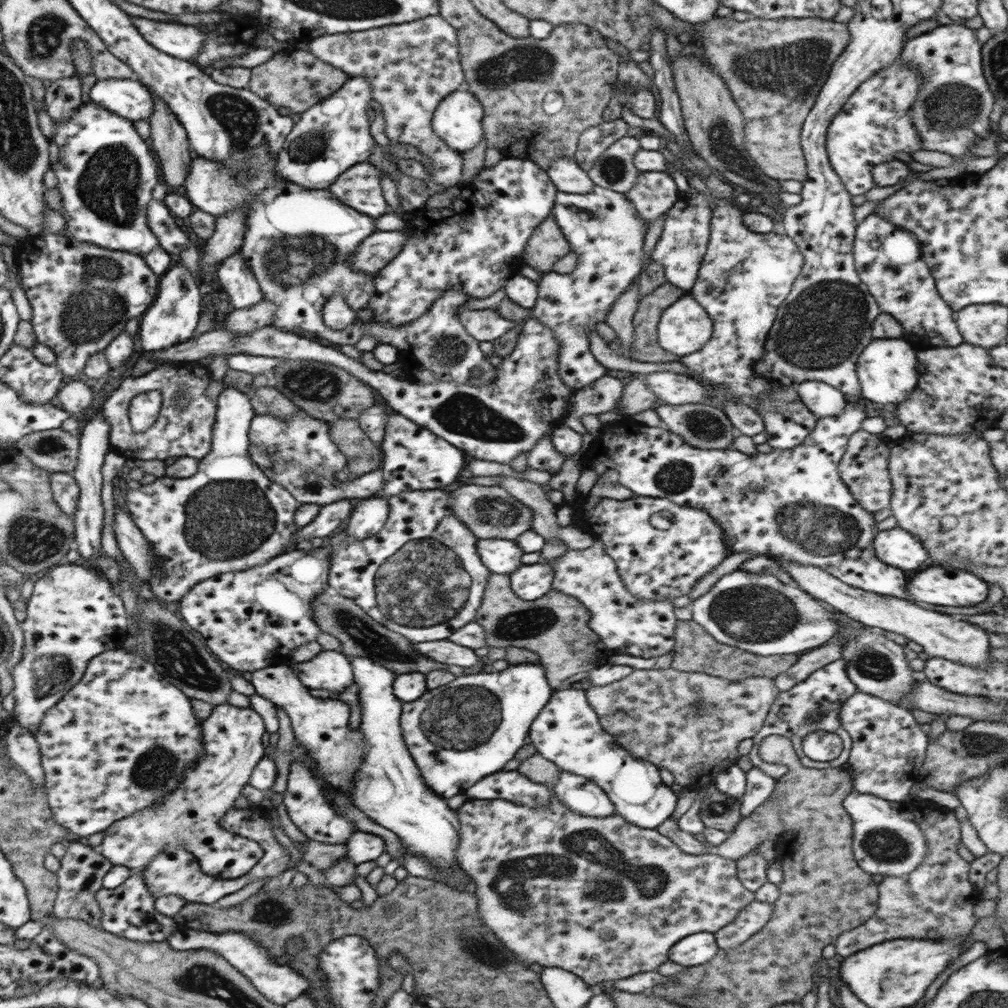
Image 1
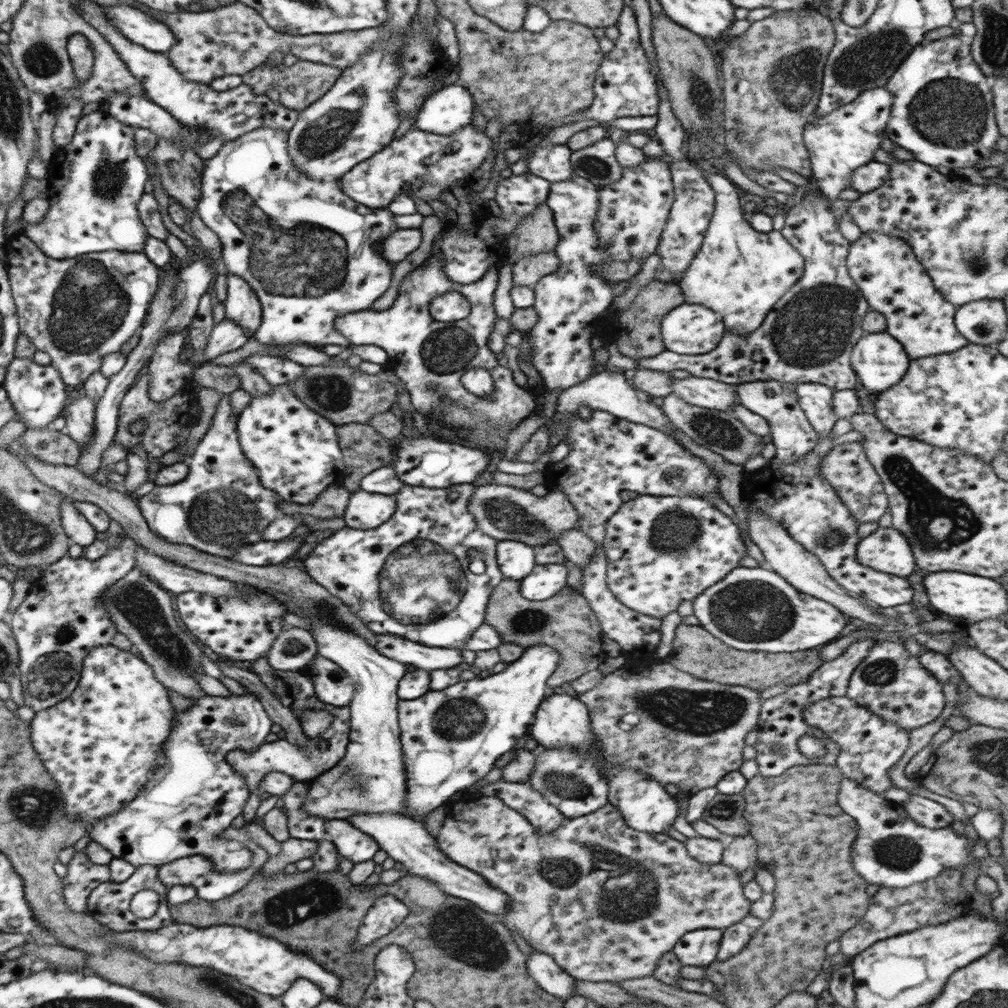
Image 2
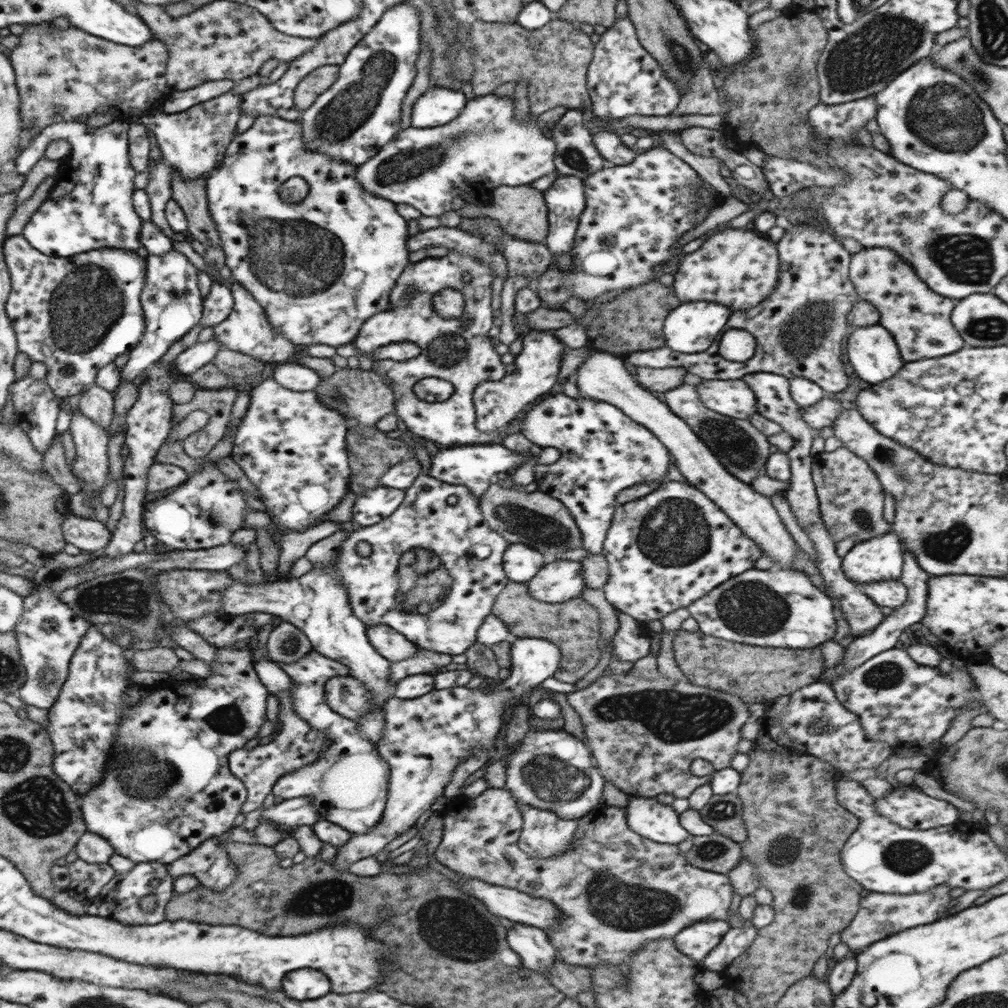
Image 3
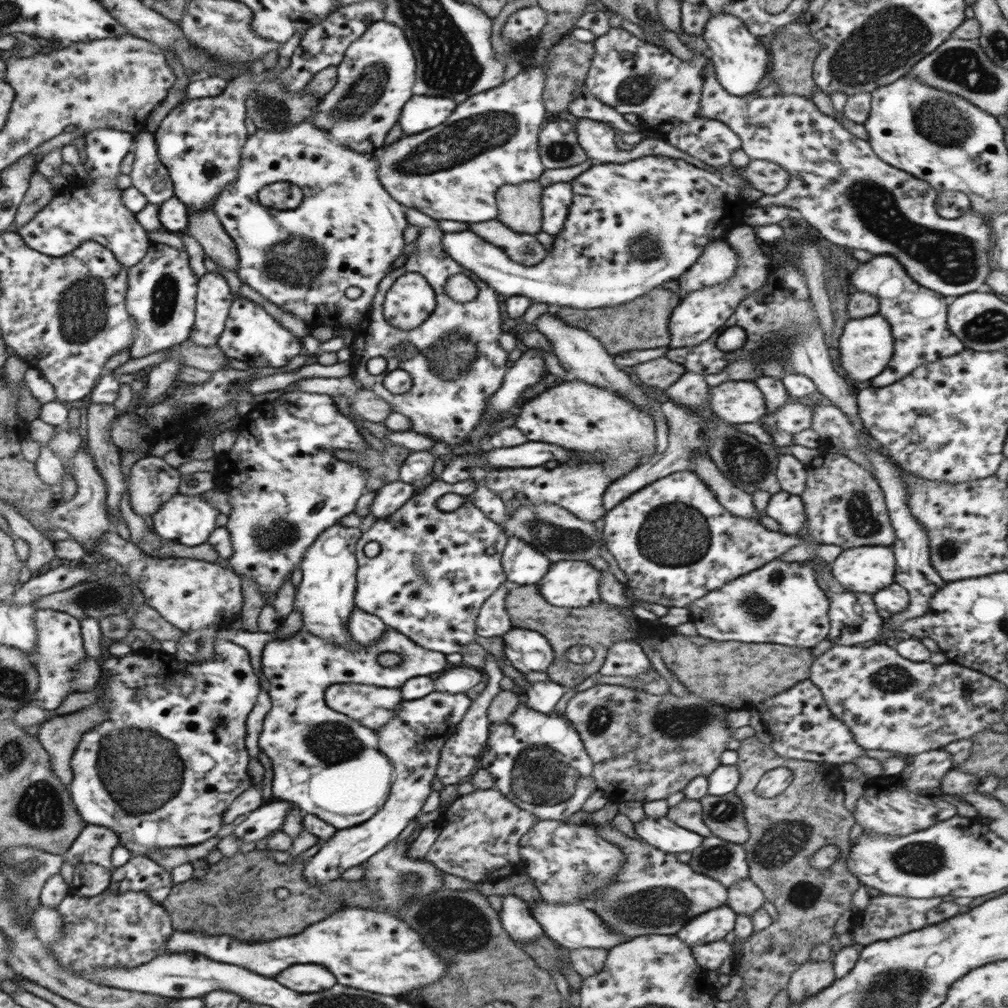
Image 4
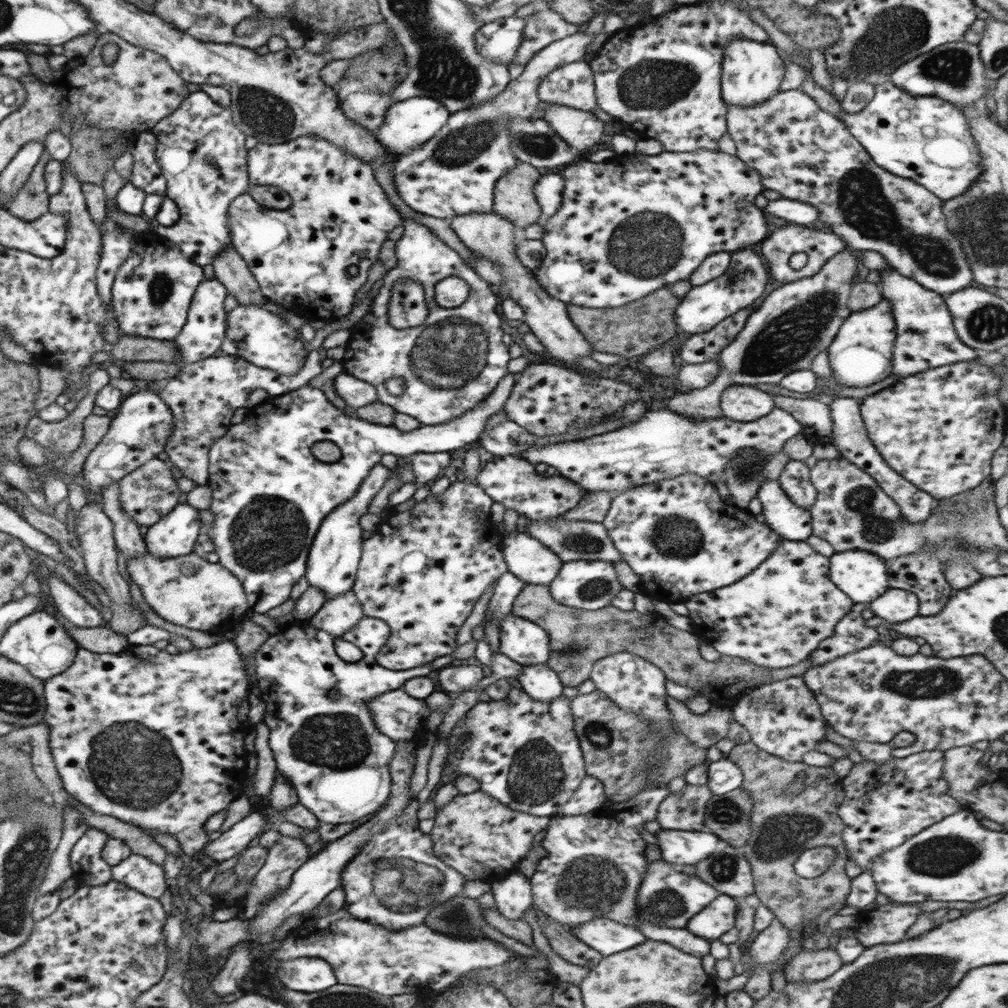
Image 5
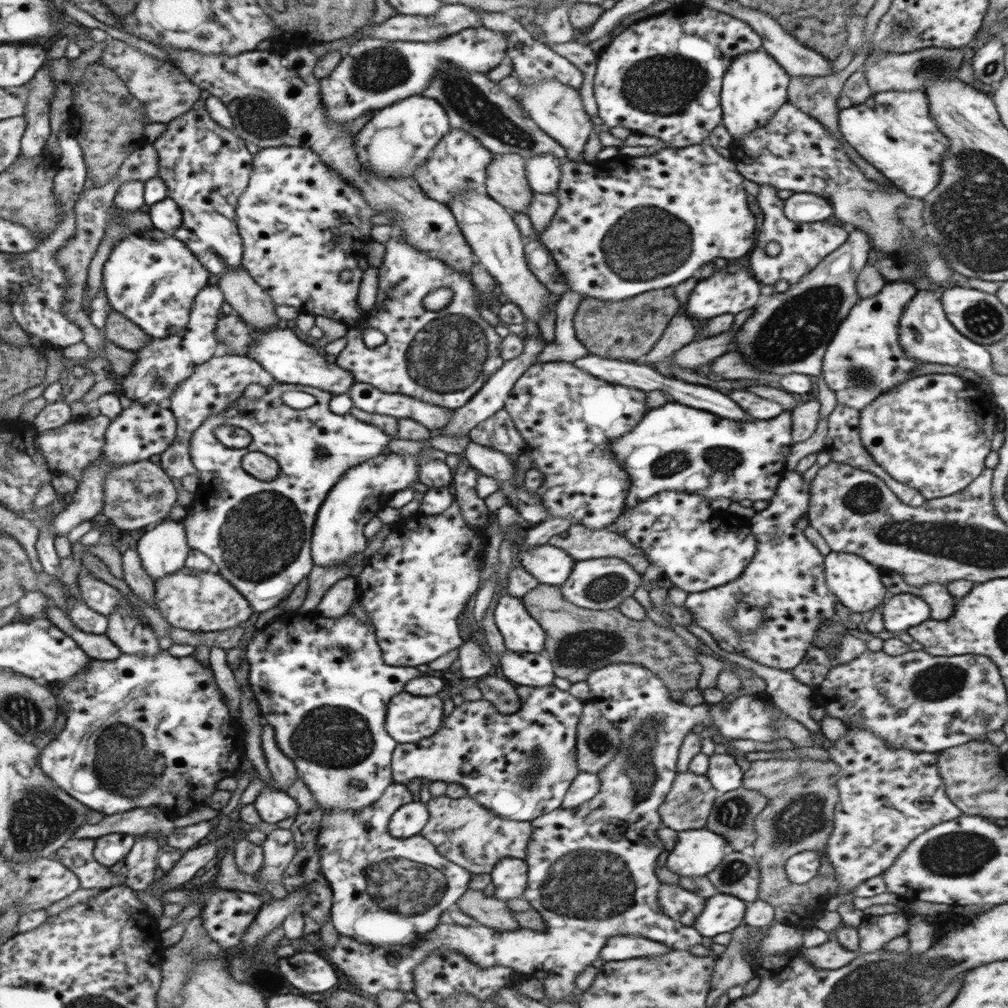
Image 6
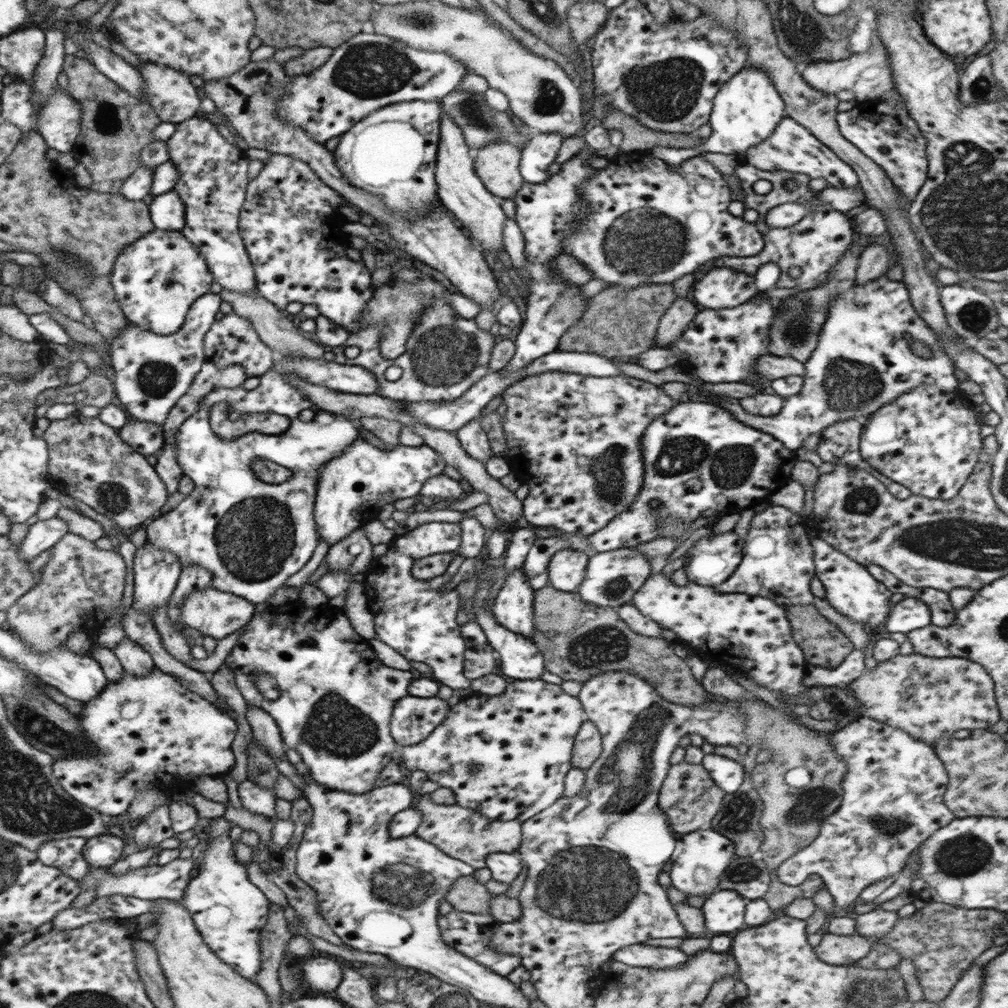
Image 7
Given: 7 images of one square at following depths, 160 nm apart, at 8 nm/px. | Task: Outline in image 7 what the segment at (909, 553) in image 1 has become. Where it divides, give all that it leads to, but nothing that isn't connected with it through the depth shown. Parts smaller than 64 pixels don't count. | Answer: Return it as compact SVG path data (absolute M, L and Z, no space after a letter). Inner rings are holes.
M819 536L811 540L811 545L814 547L815 575L822 582L831 607L848 616L852 622L862 624L874 638L887 635L886 622L891 613L889 602L893 592L876 580L864 565L833 549Z

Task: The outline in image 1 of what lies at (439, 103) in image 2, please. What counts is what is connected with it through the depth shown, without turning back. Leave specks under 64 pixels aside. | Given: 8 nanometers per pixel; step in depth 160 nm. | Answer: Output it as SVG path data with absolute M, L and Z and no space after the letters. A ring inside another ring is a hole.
M455 90L436 107L431 125L454 150L464 153L478 146L483 130L484 108L471 91Z

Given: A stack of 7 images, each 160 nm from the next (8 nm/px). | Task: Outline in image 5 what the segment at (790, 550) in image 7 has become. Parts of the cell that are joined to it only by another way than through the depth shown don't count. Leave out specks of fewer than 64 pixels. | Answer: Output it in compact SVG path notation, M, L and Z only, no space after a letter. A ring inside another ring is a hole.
M791 460L778 478L785 495L802 509L810 511L816 502L817 492L810 480L810 469L805 461ZM781 537L779 545L772 551L772 554L764 562L761 562L748 576L741 578L738 582L731 584L730 586L723 586L722 588L712 590L712 592L698 593L691 596L686 602L686 608L688 608L688 617L692 621L693 633L698 638L705 639L712 643L712 646L720 653L726 654L726 656L738 656L744 660L750 660L758 666L764 666L768 669L788 668L789 666L796 666L799 662L802 662L805 658L809 658L809 655L813 650L818 648L820 642L825 638L831 636L834 632L836 623L845 615L851 611L853 602L848 598L848 595L844 594L830 579L829 579L829 558L816 552L806 541L791 541Z

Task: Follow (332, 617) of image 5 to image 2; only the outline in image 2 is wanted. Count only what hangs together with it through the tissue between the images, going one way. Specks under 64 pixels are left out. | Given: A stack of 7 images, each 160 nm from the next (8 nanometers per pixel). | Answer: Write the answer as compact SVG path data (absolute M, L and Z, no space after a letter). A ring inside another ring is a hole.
M377 634L375 649L386 658L402 664L414 664L424 670L454 668L462 662L460 652L463 651L460 648L424 646L395 634Z

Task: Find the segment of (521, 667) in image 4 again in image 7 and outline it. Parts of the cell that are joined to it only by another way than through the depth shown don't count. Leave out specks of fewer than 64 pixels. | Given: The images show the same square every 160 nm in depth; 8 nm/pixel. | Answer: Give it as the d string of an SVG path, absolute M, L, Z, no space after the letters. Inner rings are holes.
M522 569L510 571L493 602L492 612L498 624L513 633L534 642L535 614L533 602L535 590Z

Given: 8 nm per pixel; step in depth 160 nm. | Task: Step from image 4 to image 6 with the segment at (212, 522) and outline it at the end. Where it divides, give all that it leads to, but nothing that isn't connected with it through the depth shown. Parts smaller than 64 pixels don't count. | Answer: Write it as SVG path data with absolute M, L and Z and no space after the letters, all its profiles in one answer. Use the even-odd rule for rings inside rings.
M166 519L141 533L133 542L144 570L153 580L160 580L185 566L191 548L183 524Z

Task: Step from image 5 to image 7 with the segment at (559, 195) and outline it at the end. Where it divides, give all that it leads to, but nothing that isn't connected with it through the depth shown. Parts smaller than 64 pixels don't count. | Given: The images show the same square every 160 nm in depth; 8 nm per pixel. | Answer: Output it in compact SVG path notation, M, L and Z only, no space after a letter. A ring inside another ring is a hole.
M533 133L527 146L521 150L519 171L526 182L542 184L548 177L548 166L557 156L562 142L562 133Z

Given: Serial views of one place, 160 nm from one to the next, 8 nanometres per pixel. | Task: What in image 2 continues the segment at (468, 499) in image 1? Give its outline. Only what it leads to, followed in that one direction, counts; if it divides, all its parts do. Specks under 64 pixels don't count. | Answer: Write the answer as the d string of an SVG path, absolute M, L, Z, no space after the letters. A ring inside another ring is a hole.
M490 483L480 485L468 503L468 512L474 516L481 531L500 540L516 540L535 548L554 544L561 534L572 530L579 521L576 508L560 489L549 491L538 498L528 489Z

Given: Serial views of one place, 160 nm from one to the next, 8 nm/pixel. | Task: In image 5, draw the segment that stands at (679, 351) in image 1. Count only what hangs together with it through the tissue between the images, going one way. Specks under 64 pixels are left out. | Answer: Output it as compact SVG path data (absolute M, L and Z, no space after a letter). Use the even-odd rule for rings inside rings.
M752 248L731 253L731 256L730 268L722 277L704 285L692 287L676 308L674 319L678 324L678 333L684 337L708 332L724 318L752 305L765 292L771 278L762 256L754 252Z

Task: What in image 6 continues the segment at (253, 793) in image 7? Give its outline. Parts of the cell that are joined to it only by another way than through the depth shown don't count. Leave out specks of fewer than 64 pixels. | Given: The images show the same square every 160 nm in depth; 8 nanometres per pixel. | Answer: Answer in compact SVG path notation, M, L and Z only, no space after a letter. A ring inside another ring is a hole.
M269 785L264 788L264 792L258 794L253 803L262 821L268 824L276 824L290 817L295 818L299 809L296 799L281 790L270 788Z

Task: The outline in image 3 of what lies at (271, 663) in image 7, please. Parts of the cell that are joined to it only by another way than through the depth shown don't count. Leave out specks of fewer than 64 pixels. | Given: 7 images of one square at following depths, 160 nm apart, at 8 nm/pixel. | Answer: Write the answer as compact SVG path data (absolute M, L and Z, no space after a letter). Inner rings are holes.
M313 648L299 661L277 663L291 678L291 699L294 711L310 729L326 734L330 746L314 764L303 766L278 778L272 793L283 799L307 797L313 800L321 818L333 822L350 833L366 834L378 826L387 803L390 768L358 730L356 721L332 711L324 696L325 684L336 676L350 676L350 669L341 662L317 653ZM420 649L414 656L403 661L390 661L391 673L389 680L394 686L403 678L416 674L428 674L440 670L452 662L452 655Z

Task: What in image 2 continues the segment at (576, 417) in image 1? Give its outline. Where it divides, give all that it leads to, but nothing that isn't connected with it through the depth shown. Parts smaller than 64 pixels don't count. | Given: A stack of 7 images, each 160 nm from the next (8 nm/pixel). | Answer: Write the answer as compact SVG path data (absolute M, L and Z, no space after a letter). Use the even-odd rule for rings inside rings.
M601 368L598 369L596 374L588 378L586 382L564 389L563 392L560 393L557 409L555 415L552 417L552 420L557 424L557 429L550 437L550 446L548 446L548 450L544 453L544 455L546 455L544 456L545 458L548 458L553 447L563 440L567 433L569 418L572 415L576 415L582 405L592 407L594 411L603 410L614 416L635 423L645 424L666 434L671 435L672 432L677 429L674 423L670 422L670 419L666 416L666 413L661 407L649 401L647 397L642 397L636 388L626 382L626 378L622 374L606 371Z

